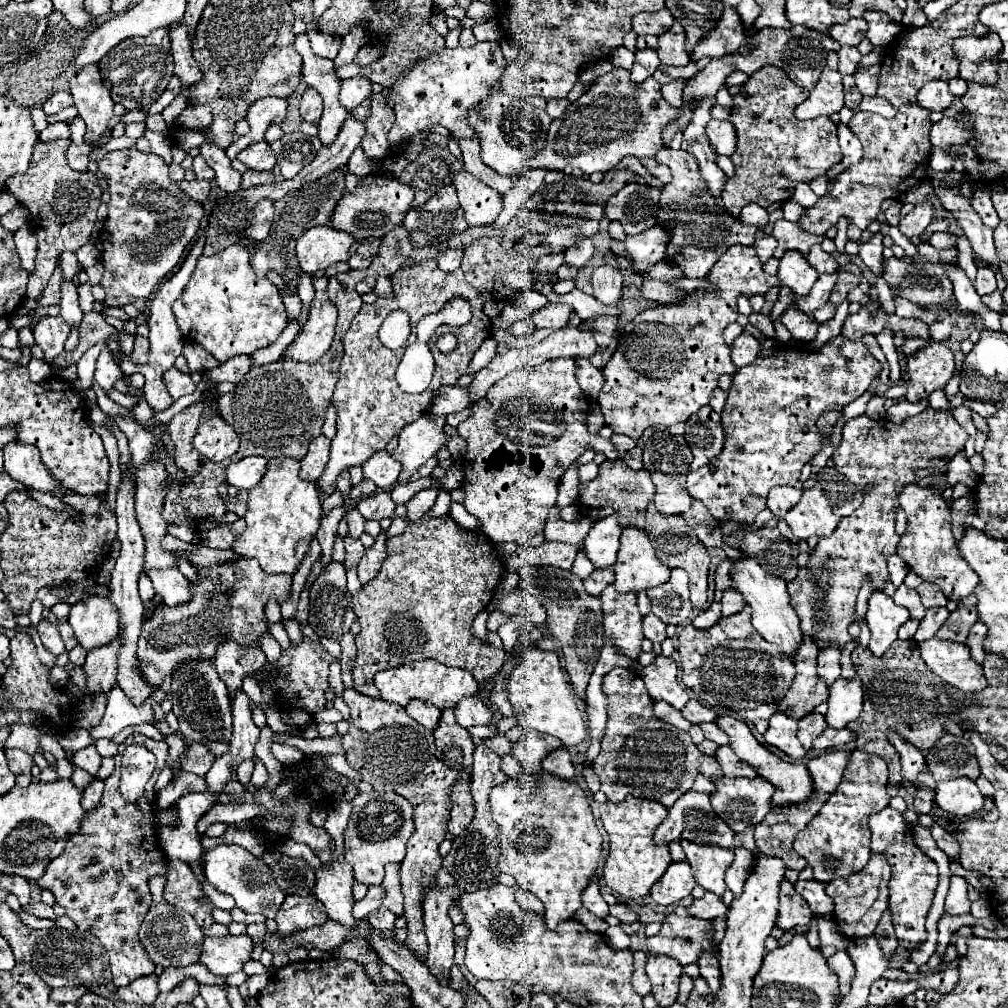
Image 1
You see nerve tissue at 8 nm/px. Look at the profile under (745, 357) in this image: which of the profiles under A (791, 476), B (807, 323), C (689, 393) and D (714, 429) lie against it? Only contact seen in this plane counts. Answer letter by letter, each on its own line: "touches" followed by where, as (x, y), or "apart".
A: touches (751, 362)
B: apart
C: touches (731, 359)
D: apart

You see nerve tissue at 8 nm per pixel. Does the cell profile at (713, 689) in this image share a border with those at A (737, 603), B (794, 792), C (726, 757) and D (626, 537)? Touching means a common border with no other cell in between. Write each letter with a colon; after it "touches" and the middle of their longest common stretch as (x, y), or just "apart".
A: touches (735, 613)
B: touches (733, 717)
C: apart
D: apart

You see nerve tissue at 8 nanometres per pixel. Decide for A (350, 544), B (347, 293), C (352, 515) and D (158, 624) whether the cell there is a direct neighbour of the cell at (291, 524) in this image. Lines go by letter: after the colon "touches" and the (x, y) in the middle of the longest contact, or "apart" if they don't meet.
A: apart
B: touches (285, 456)
C: apart
D: touches (263, 569)

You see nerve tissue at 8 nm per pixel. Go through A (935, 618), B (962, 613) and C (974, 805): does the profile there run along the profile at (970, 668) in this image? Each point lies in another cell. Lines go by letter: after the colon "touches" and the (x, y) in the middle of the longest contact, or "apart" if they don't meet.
A: touches (926, 639)
B: touches (950, 639)
C: apart

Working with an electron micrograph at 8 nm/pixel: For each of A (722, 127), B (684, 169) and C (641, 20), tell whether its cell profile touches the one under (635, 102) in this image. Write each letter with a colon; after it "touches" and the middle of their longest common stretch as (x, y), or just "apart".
A: apart
B: touches (663, 164)
C: apart

